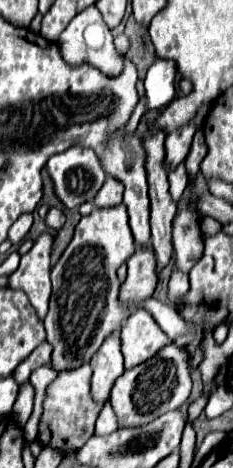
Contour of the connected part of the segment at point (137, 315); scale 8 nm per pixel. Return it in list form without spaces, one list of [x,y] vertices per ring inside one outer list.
[[[138,308],[126,318],[120,330],[120,340],[122,340],[122,354],[126,368],[134,368],[146,362],[162,346],[170,342],[168,336],[152,318],[152,314],[144,308]]]

